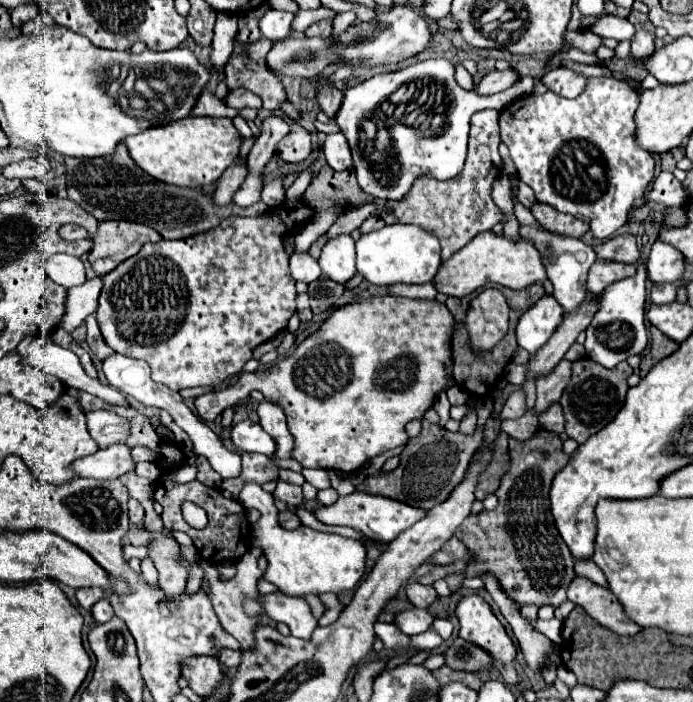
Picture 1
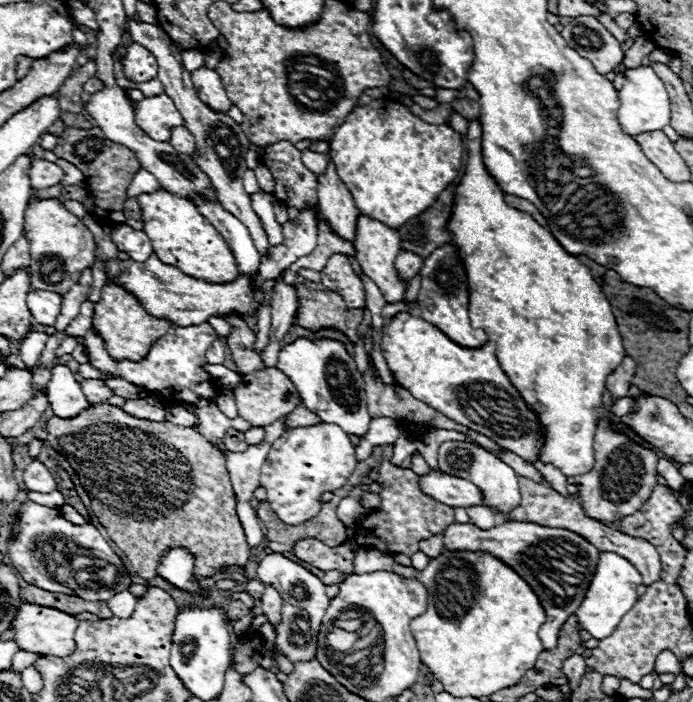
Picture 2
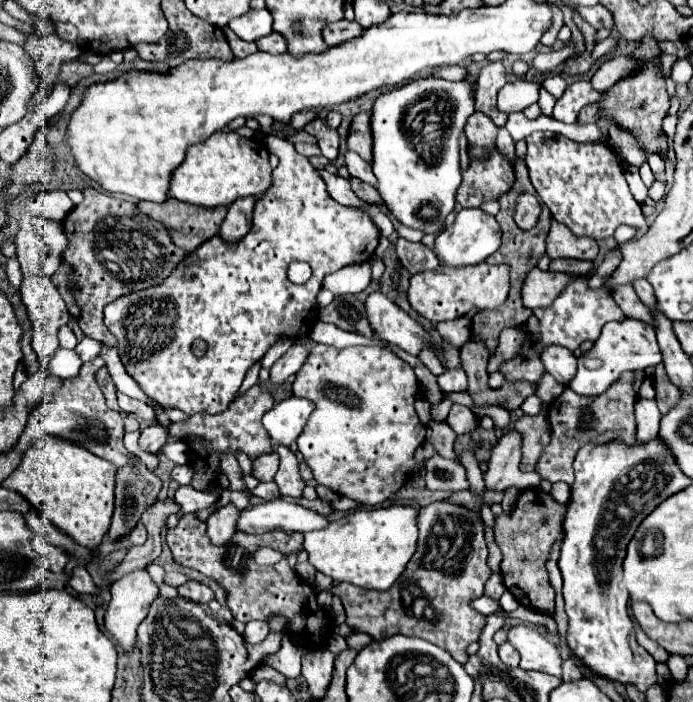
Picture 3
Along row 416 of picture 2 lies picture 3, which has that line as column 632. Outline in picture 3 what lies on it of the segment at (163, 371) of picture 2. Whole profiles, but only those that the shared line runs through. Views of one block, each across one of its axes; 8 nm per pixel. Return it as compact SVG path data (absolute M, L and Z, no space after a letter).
M534 132L526 138L526 164L530 170L530 182L542 202L550 208L552 218L568 226L576 236L588 236L594 240L612 236L620 224L636 228L638 236L646 234L648 224L640 204L632 198L624 172L612 150L604 144L578 144L560 134L548 136L544 132Z

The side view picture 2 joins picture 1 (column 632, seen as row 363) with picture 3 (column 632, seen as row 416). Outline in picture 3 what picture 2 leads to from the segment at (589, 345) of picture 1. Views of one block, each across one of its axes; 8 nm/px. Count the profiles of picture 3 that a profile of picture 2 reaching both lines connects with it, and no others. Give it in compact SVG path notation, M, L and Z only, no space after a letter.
M626 318L622 322L608 322L600 340L596 340L594 348L578 358L578 372L568 384L580 396L598 396L602 394L624 370L644 370L648 366L656 366L662 362L662 352L656 342L656 332L652 326Z

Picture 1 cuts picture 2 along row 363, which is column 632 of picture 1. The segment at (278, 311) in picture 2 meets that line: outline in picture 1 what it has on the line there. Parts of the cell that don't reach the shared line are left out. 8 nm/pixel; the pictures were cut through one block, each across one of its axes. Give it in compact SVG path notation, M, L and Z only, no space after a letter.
M596 260L588 272L588 290L592 294L600 294L608 284L620 280L620 278L630 278L636 274L634 264L624 264L624 262L610 262L610 260Z

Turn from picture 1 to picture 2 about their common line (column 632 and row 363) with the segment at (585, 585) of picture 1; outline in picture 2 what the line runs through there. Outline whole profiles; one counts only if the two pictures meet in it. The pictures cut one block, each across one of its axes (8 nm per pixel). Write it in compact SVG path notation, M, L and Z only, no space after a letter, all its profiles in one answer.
M626 356L624 362L620 364L620 368L616 370L616 374L612 374L606 380L606 388L608 388L608 392L610 392L612 398L624 398L624 396L628 396L628 388L630 388L632 378L634 378L634 368L636 368L636 364Z

